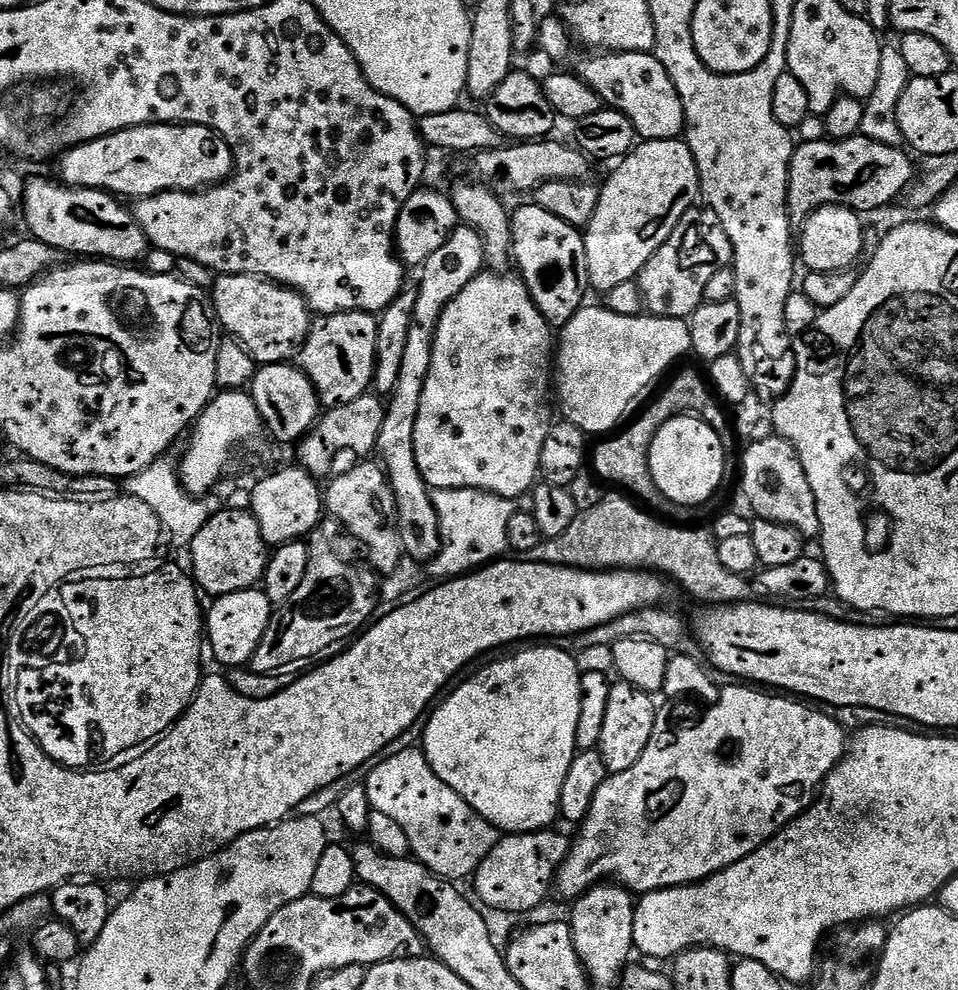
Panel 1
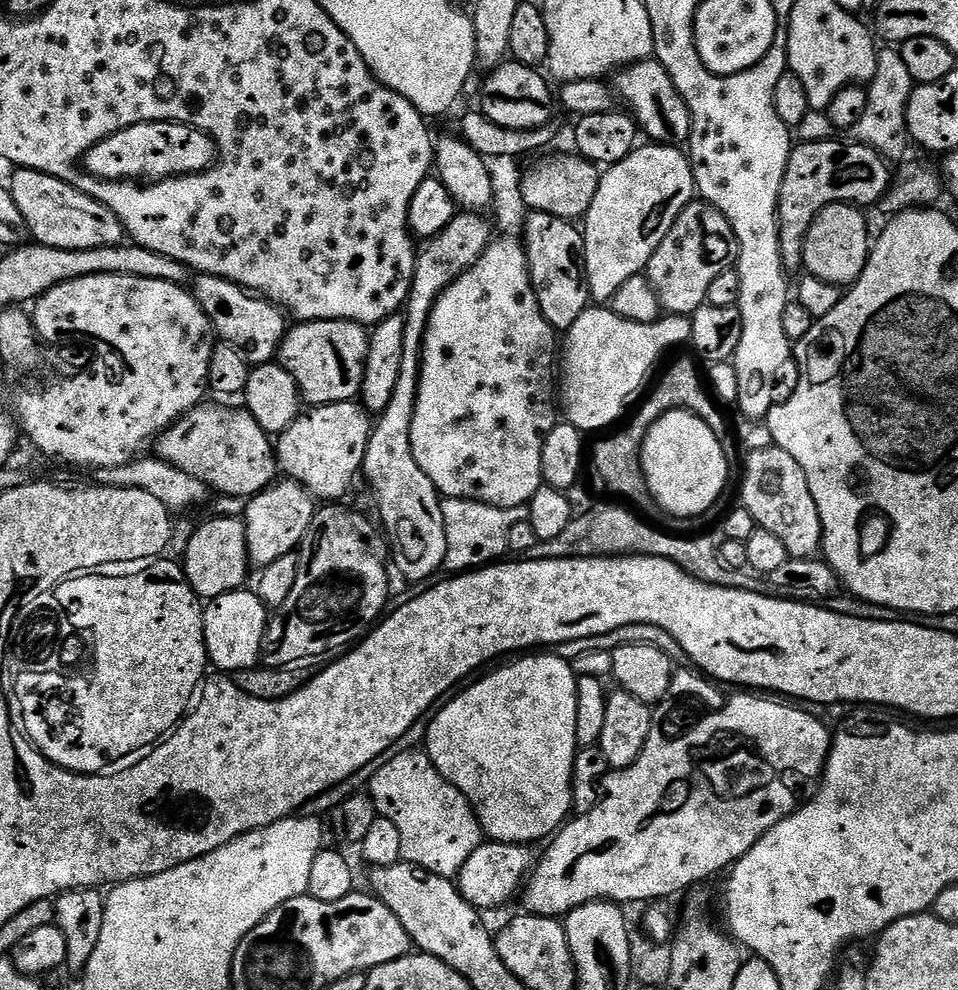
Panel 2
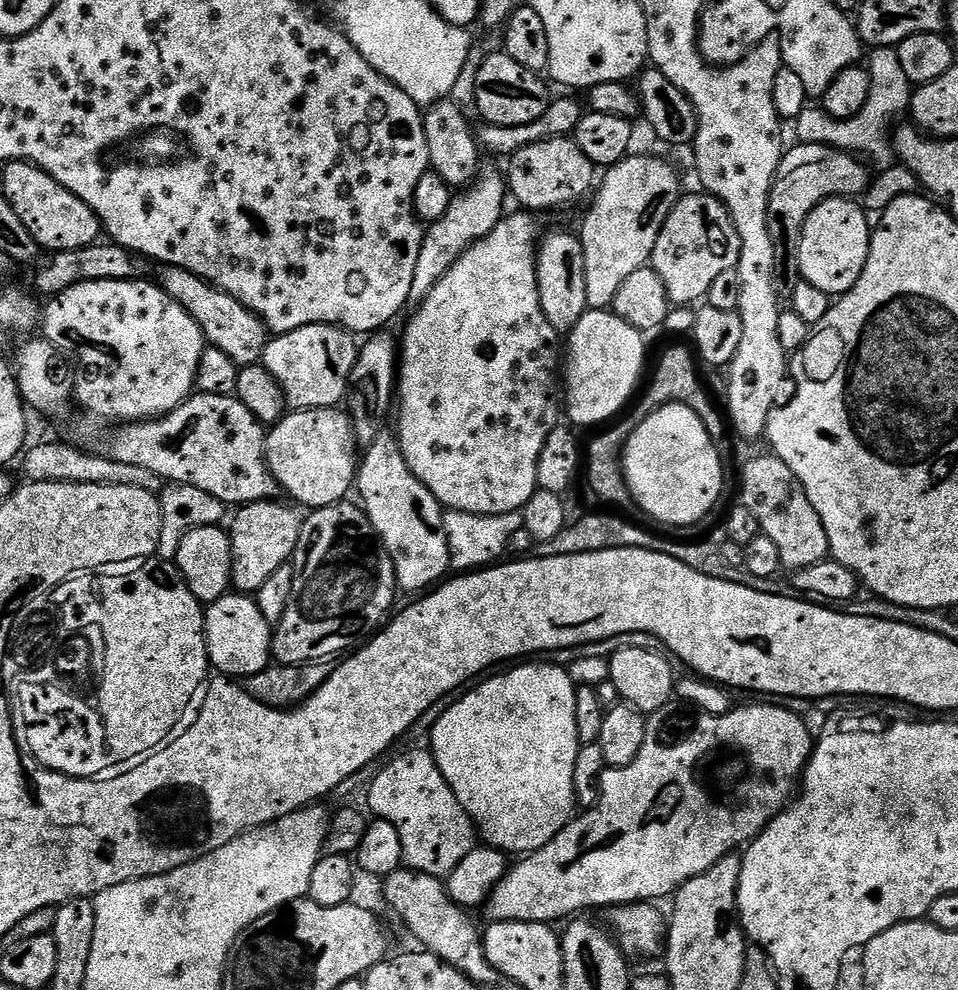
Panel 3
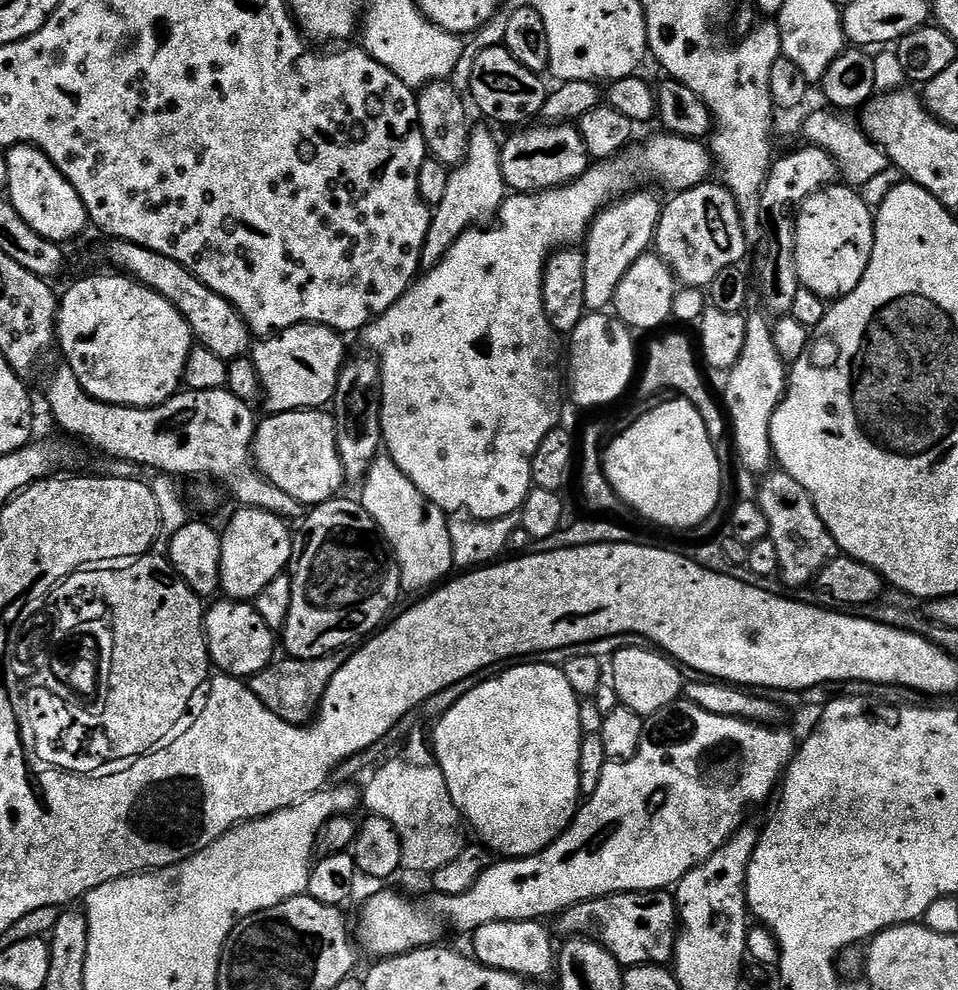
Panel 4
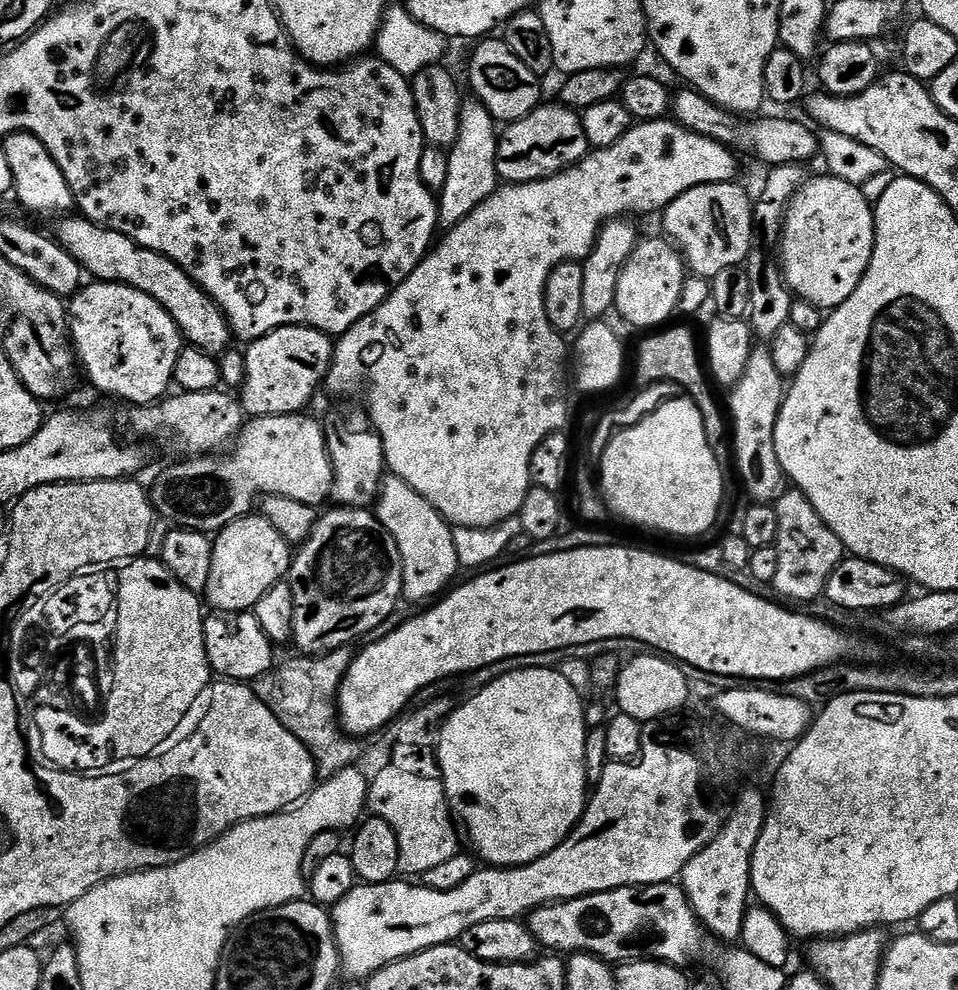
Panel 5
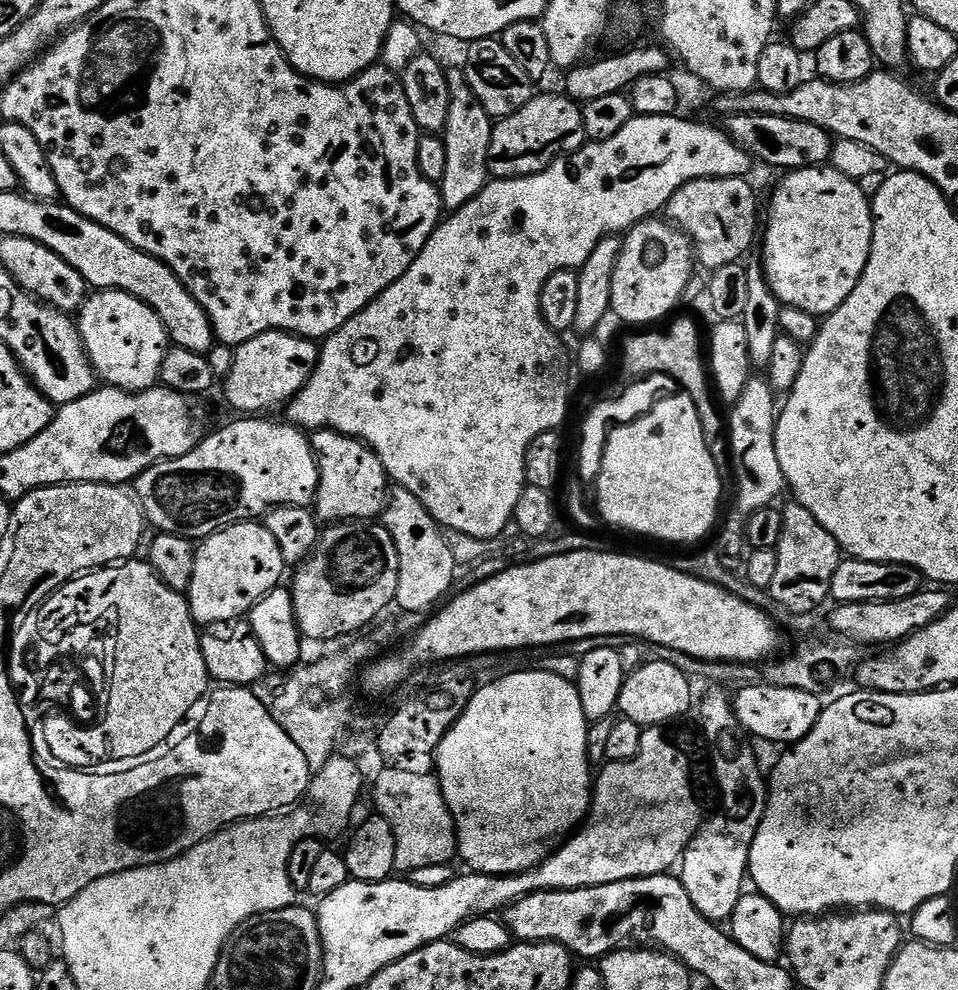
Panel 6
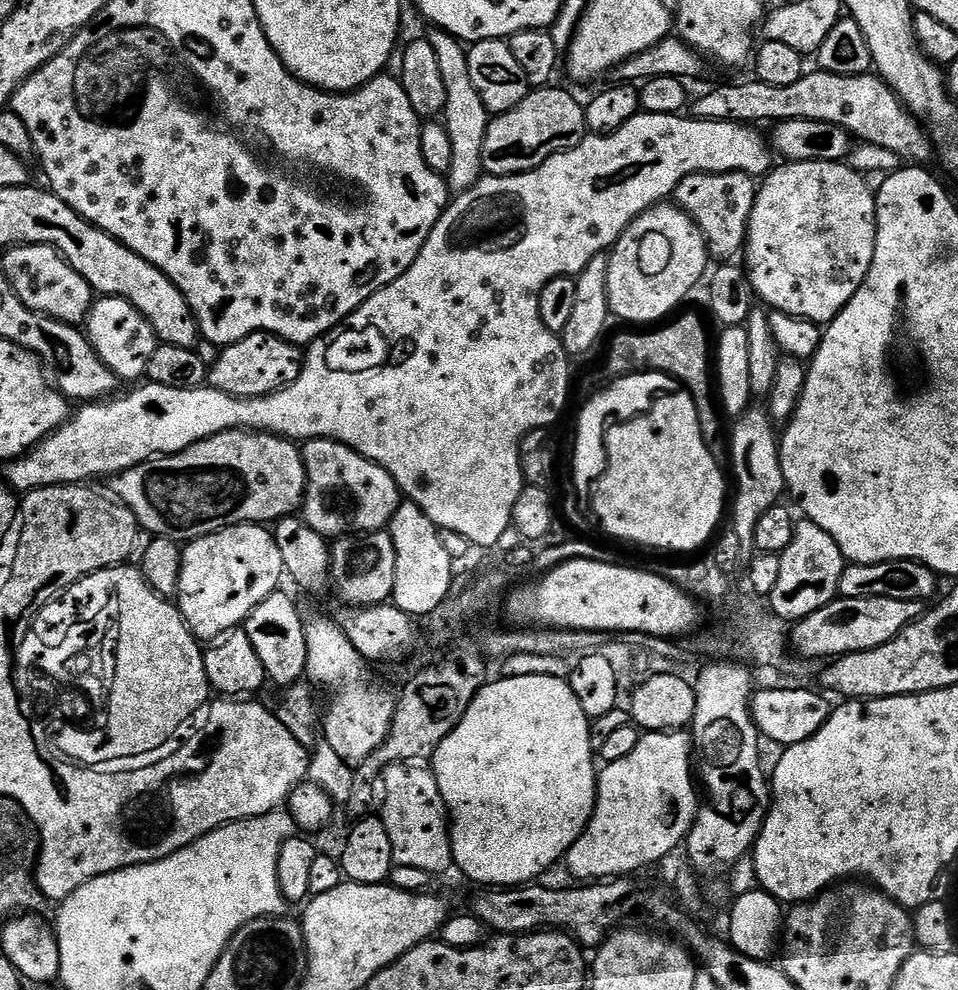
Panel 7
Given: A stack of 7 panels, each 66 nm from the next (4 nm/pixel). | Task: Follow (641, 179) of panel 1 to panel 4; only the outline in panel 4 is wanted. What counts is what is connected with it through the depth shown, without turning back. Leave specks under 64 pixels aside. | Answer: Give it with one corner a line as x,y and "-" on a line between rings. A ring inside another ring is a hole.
633,190
596,215
582,244
584,254
584,306
589,313
600,314
616,299
618,282
639,256
653,247
656,224
660,221
662,200
652,192

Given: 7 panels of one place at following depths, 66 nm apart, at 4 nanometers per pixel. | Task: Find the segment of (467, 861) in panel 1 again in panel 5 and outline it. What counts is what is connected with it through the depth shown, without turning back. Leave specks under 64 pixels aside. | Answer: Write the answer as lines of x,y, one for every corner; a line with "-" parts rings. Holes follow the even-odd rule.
385,766
380,773
375,777
371,777
368,786
368,806
367,811
371,813
373,817
385,820
389,826
394,830
394,834
398,838
398,866
400,872
408,878
423,878
426,874
426,870
434,870
434,866
442,866
442,862
450,862
450,858
454,858
458,854
458,848
456,848
456,832
458,836
458,824
452,815
451,808
448,807
448,796
444,792
444,785
437,777
434,776
419,776
418,774
406,774
402,770
393,768
391,766

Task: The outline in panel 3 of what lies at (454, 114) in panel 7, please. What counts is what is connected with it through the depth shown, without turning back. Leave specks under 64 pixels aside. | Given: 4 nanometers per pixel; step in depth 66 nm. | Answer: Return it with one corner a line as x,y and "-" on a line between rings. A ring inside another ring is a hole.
486,168
479,173
478,178
453,195
450,206
446,214
442,214
442,218
427,225
422,250
418,250
418,266
414,266
413,301
424,300
428,291
442,278
442,274
446,274
446,270
450,270
450,266
454,266
454,262
458,262
462,253
474,242
486,238
486,234
490,234
494,226
498,226
498,222
504,219
505,177
501,173
499,176
492,168

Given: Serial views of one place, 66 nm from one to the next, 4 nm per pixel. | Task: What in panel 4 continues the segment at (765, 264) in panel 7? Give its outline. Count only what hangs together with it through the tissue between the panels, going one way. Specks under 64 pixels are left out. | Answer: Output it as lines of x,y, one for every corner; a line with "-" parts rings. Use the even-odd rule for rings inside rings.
837,182
802,201
794,217
796,277
802,288
826,302
849,296
858,282
862,282
862,274
866,274
866,266
872,257
876,229
874,212
871,207
868,209
867,202
860,195
857,189

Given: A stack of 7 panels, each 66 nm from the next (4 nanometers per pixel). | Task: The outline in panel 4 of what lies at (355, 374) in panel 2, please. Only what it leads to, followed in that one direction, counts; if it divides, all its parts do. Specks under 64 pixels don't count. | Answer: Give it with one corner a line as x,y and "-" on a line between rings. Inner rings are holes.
299,324
261,339
257,343
260,345
257,348
255,345
251,349
250,359
256,368
259,391
262,393
265,406
268,407
267,411
275,414
277,412
306,412
327,409
332,403
340,381
340,372
346,363
344,340
345,337
341,333
321,324

